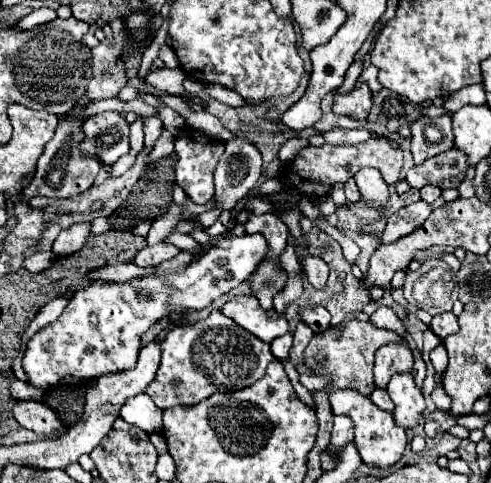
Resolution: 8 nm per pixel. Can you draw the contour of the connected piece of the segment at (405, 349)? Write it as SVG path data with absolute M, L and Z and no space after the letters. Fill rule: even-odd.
M403 338L401 342L389 342L377 350L375 360L375 384L387 386L387 380L395 372L411 372L413 370L413 354L409 342Z

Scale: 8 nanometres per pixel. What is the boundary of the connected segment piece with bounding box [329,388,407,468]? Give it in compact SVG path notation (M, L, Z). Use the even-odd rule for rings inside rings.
M343 388L343 390L333 390L331 396L331 408L333 414L347 414L355 420L355 446L363 458L365 464L369 466L391 466L395 464L405 450L407 444L407 436L405 436L405 428L401 428L391 412L385 412L381 408L377 408L369 396L363 396L361 392L353 390L353 388Z

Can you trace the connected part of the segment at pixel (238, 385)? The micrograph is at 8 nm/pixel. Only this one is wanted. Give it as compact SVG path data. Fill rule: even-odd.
M213 310L195 324L181 324L161 340L161 366L147 394L159 408L195 406L215 392L241 390L263 378L267 364L273 360L269 344L251 332L243 332L221 310Z

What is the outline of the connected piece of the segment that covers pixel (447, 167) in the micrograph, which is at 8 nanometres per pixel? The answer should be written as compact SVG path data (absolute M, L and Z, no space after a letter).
M451 148L419 166L413 166L405 178L413 188L423 188L427 184L435 184L439 188L457 188L465 180L467 168L467 154L459 148Z

